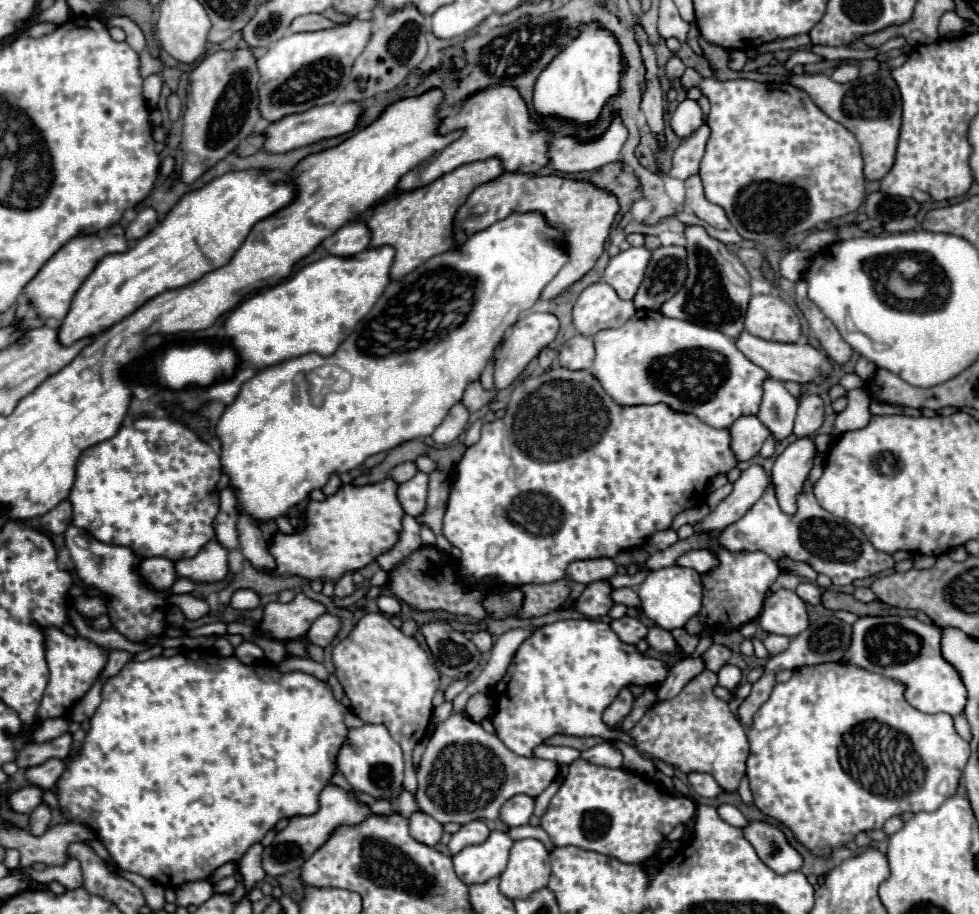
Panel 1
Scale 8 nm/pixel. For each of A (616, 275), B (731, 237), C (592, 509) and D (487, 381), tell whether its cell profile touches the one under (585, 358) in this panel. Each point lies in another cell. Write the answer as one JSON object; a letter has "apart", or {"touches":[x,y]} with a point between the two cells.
{"A":"apart","B":"apart","C":{"touches":[569,369]},"D":"apart"}

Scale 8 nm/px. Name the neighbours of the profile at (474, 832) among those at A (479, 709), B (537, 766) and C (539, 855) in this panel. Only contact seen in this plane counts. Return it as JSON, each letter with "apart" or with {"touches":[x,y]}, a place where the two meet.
{"A":"apart","B":{"touches":[475,819]},"C":"apart"}

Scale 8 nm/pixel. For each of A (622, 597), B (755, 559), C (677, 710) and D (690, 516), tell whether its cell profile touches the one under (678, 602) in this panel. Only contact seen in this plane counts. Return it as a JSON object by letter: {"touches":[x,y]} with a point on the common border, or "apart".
{"A":{"touches":[639,598]},"B":{"touches":[701,601]},"C":"apart","D":"apart"}

